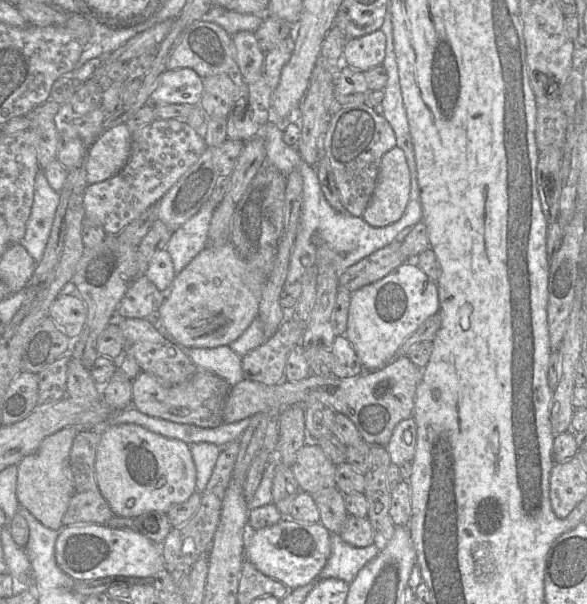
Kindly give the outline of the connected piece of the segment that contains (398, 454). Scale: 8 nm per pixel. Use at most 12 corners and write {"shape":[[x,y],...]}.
{"shape":[[399,422],[386,446],[392,464],[414,458],[417,426]]}

